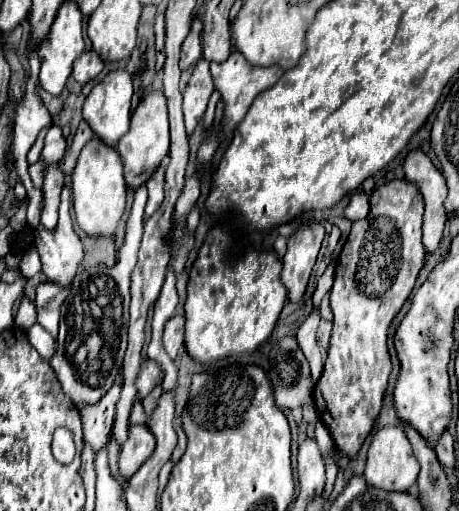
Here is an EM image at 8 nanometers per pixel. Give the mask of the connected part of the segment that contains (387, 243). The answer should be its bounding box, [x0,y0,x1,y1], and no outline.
[315,179,425,459]

